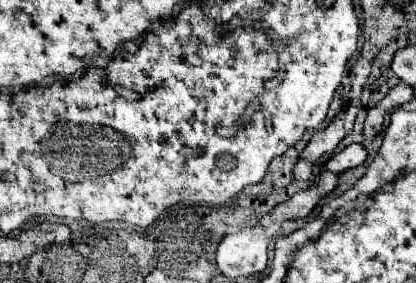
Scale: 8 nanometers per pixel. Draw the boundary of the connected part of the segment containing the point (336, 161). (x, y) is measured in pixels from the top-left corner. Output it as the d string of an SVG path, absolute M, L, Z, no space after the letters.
M351 143L347 145L343 151L339 151L337 155L333 155L327 163L325 169L329 169L331 173L343 173L347 169L353 169L357 165L361 165L367 159L367 151L363 145L359 143Z

